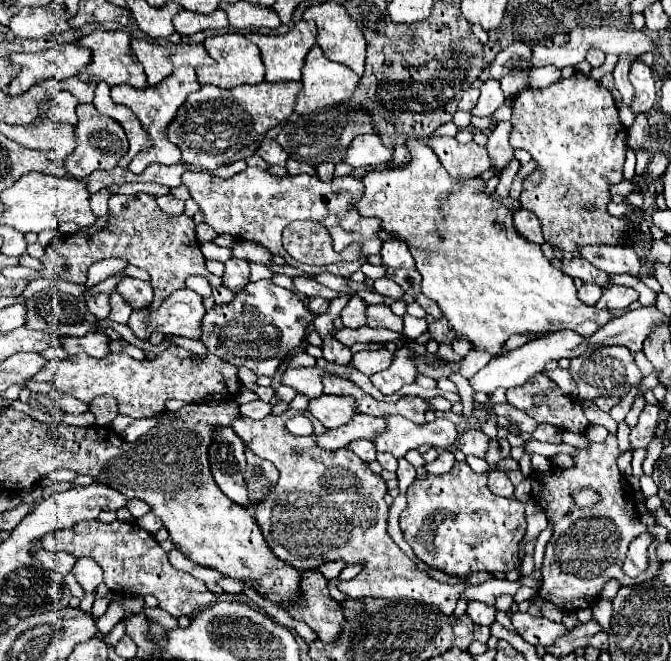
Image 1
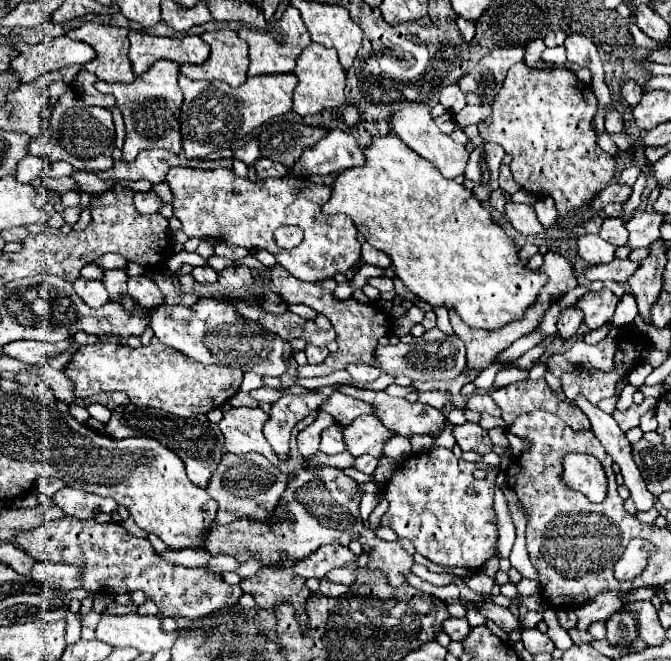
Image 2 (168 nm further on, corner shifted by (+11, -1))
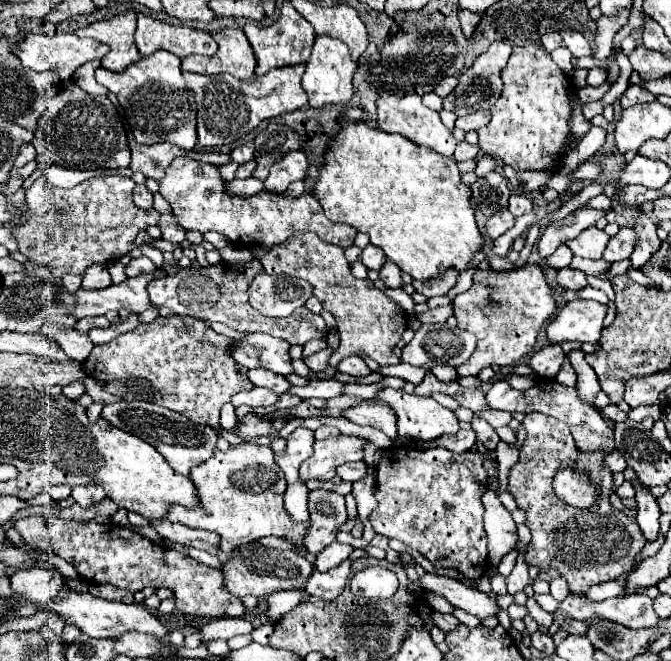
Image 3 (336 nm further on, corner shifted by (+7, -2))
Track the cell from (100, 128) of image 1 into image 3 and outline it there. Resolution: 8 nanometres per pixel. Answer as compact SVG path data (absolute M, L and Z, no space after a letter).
M74 81L64 83L62 91L48 101L46 111L38 121L32 145L36 147L36 161L56 163L68 169L116 169L130 165L128 137L112 101L108 101L108 97L92 97L90 93L84 93L84 89L80 89Z

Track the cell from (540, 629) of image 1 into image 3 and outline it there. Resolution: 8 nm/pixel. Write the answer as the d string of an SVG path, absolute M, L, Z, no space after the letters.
M424 573L422 577L418 577L418 583L422 589L448 599L454 607L460 607L480 619L496 617L500 611L500 607L496 605L496 601L490 595L486 595L478 589L466 587L464 583L460 583L456 579L440 577L434 573Z

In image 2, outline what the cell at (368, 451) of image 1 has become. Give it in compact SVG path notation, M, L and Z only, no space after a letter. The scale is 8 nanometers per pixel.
M330 426L328 430L322 432L322 444L320 444L320 452L324 454L340 454L344 452L344 436L342 436L342 428L340 426Z

